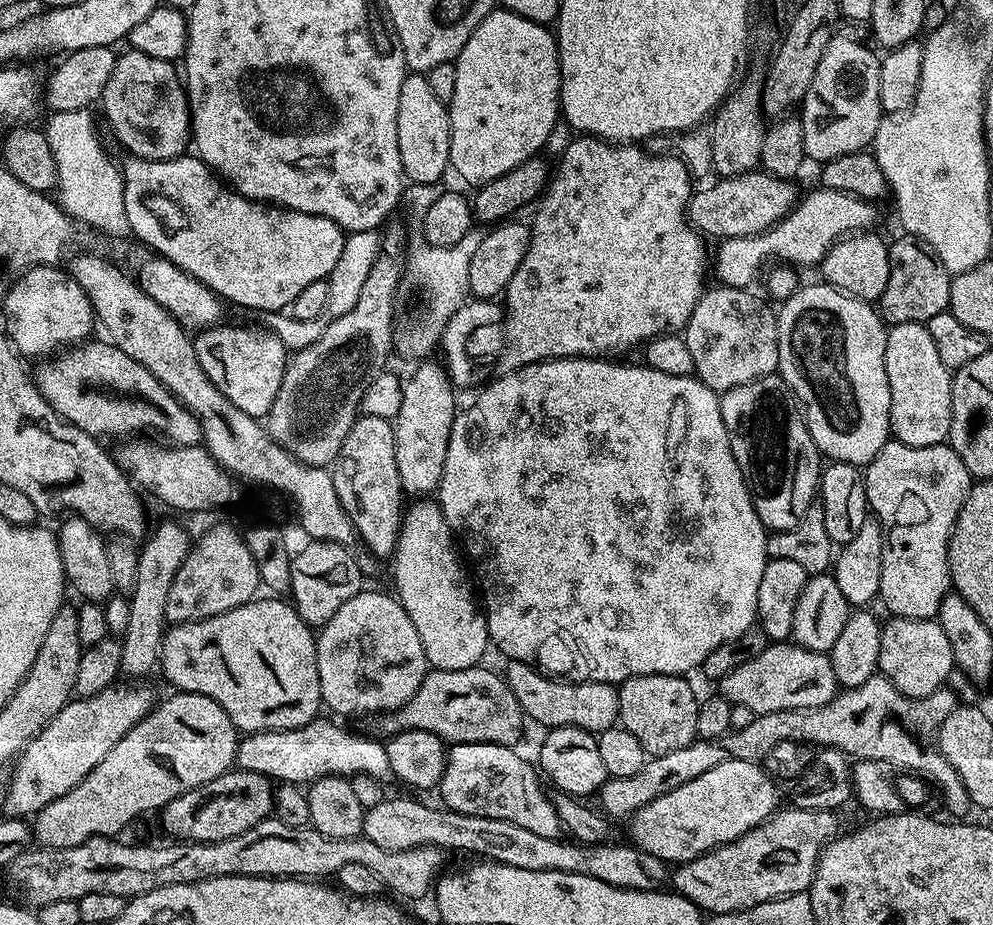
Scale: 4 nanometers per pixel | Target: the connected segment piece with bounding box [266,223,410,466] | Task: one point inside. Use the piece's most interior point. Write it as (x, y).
(319, 401)

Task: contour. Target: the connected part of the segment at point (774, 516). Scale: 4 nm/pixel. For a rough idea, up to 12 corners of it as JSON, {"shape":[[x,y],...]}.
{"shape":[[778,374],[720,396],[772,532],[817,499],[822,453]]}

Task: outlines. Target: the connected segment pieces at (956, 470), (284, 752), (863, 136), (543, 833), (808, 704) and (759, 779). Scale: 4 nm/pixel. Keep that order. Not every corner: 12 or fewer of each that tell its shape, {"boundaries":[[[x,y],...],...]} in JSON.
{"boundaries":[[[945,442],[863,469],[879,603],[930,620],[974,478]],[[317,718],[250,732],[236,764],[273,782],[393,775],[384,744]],[[837,34],[798,112],[809,161],[863,152],[881,57]],[[451,745],[443,807],[562,836],[541,777],[511,745]],[[769,643],[718,681],[757,716],[817,708],[837,691],[831,655]],[[757,761],[722,762],[633,812],[631,843],[679,866],[782,804]]]}

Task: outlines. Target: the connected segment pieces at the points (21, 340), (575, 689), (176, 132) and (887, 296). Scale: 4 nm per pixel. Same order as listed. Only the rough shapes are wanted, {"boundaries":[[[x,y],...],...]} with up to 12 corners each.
{"boundaries":[[[31,268],[2,302],[21,357],[85,343],[98,319],[71,271]],[[508,660],[518,706],[541,729],[617,727],[617,685],[553,678]],[[120,52],[102,107],[143,160],[189,151],[177,65]],[[930,242],[888,244],[885,325],[949,311],[952,276]]]}

